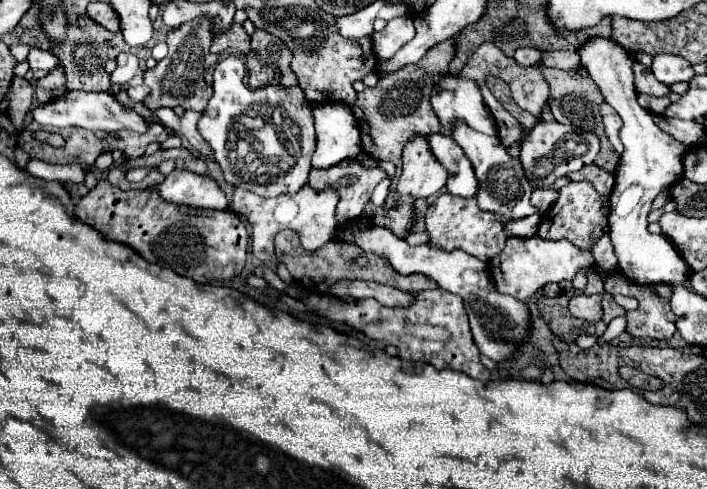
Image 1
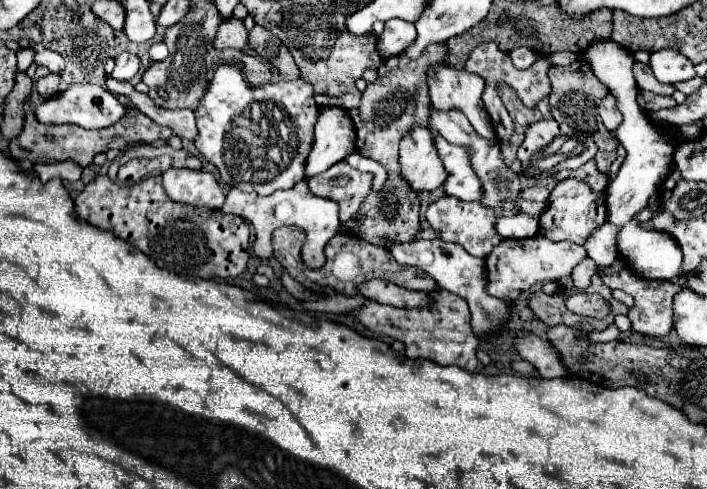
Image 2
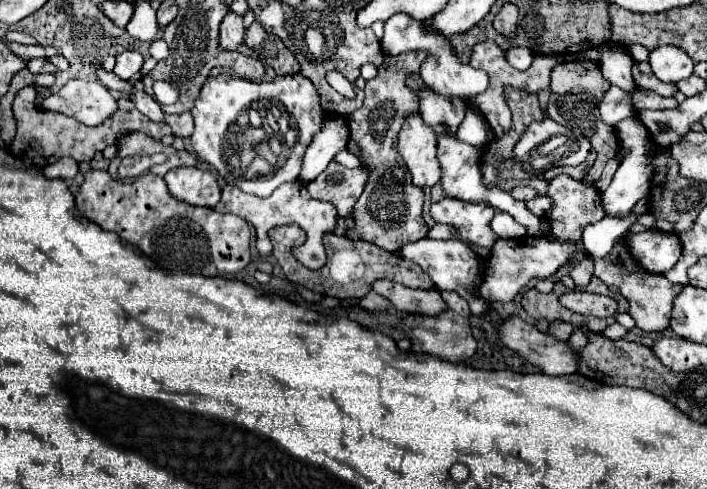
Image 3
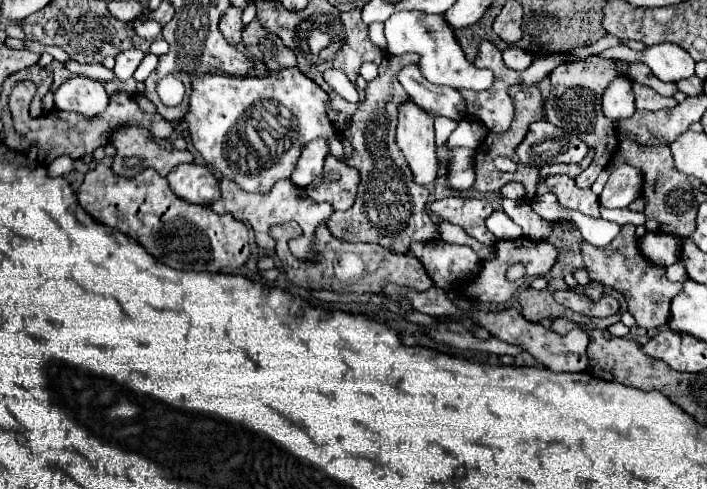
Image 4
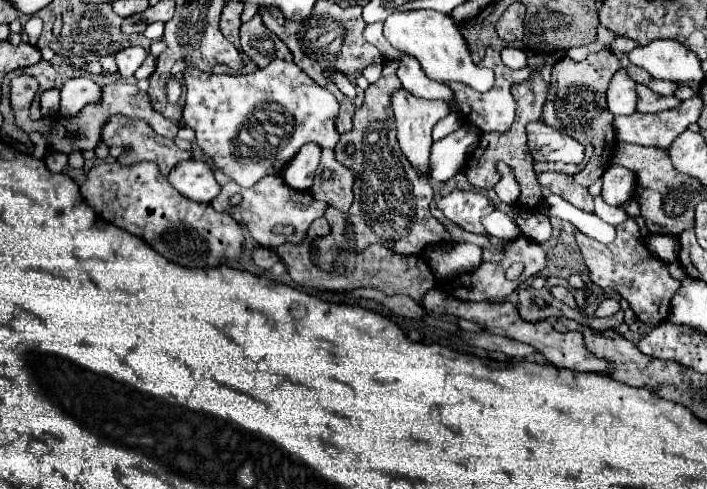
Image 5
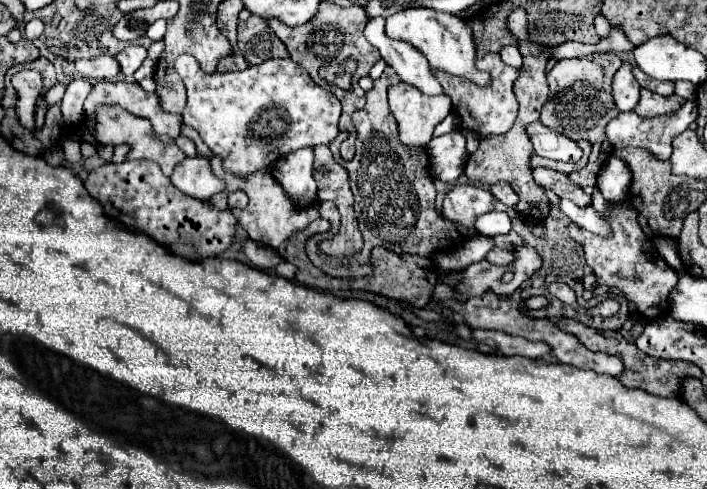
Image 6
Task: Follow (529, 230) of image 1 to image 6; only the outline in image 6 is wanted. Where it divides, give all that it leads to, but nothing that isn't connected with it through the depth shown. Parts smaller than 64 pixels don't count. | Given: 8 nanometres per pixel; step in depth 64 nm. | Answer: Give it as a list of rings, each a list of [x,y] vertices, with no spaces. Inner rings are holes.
[[[492,210],[488,214],[482,214],[476,220],[476,230],[484,236],[496,236],[496,234],[508,234],[512,230],[510,216],[500,210]]]

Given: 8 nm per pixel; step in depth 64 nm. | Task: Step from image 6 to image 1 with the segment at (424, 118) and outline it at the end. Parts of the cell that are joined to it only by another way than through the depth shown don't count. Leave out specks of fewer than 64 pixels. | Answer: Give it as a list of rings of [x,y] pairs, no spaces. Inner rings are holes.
[[[418,136],[414,142],[404,148],[402,156],[402,176],[398,178],[396,192],[402,196],[416,198],[430,198],[440,192],[440,188],[446,184],[448,172],[432,160],[432,154],[428,152],[428,144],[424,144],[424,136]]]

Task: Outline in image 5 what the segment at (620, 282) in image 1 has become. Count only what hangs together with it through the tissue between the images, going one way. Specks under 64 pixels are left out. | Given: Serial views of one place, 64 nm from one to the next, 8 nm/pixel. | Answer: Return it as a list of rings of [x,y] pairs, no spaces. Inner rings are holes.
[[[626,220],[618,226],[616,240],[610,244],[600,244],[584,234],[576,234],[580,252],[584,256],[584,264],[588,268],[590,280],[600,288],[612,288],[622,298],[628,300],[636,318],[644,324],[656,326],[668,318],[670,298],[678,292],[680,282],[668,276],[668,266],[656,260],[644,246],[644,240],[638,232],[638,224],[634,220]]]

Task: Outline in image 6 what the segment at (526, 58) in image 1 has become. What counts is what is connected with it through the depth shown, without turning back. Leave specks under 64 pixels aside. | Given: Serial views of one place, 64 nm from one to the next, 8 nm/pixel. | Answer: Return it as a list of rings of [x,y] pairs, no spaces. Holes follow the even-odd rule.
[[[504,46],[500,50],[500,56],[512,68],[520,68],[522,66],[522,54],[520,54],[520,50],[516,46]]]

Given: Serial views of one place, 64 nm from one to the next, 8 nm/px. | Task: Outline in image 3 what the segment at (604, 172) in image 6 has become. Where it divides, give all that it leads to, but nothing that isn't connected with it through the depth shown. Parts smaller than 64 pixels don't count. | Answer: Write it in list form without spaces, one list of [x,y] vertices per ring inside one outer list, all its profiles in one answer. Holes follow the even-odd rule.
[[[634,116],[622,120],[620,124],[616,124],[616,134],[618,134],[618,139],[623,147],[629,149],[628,156],[624,156],[620,168],[616,170],[614,174],[614,180],[612,184],[602,192],[602,206],[606,210],[608,216],[616,218],[616,216],[628,216],[632,212],[632,208],[636,206],[636,202],[640,198],[646,198],[650,194],[650,186],[652,186],[652,176],[654,176],[654,164],[650,162],[660,146],[653,142],[650,138],[650,132],[646,130],[646,126]]]

